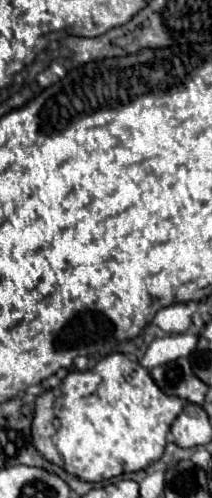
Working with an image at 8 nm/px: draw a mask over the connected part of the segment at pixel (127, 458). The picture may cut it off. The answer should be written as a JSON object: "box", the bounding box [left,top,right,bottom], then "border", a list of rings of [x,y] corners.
{"box":[33,353,185,481],"border":[[[123,353],[103,357],[89,371],[71,371],[57,389],[37,397],[33,441],[41,455],[83,481],[141,471],[155,463],[185,401],[163,393],[149,369]]]}

